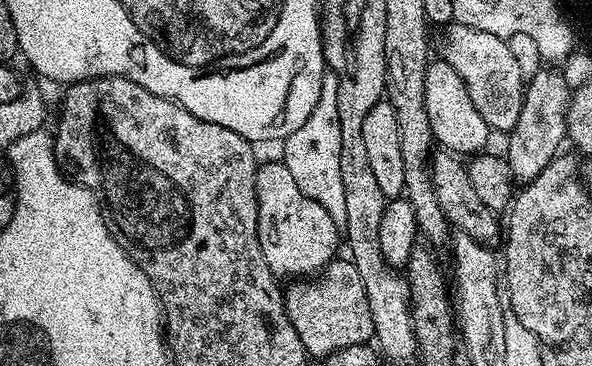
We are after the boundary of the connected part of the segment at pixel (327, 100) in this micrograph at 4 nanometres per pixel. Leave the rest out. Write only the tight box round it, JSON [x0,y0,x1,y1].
[282,78,346,225]

